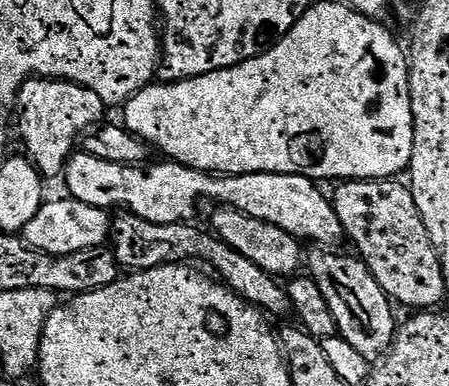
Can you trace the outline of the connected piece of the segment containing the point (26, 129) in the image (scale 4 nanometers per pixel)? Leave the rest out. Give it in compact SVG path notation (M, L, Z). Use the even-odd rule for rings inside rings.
M25 80L18 93L18 104L21 104L20 136L24 139L23 151L44 178L59 177L63 173L86 126L101 123L106 112L106 105L102 98L98 98L98 94L86 90L81 84L73 84L71 80Z

